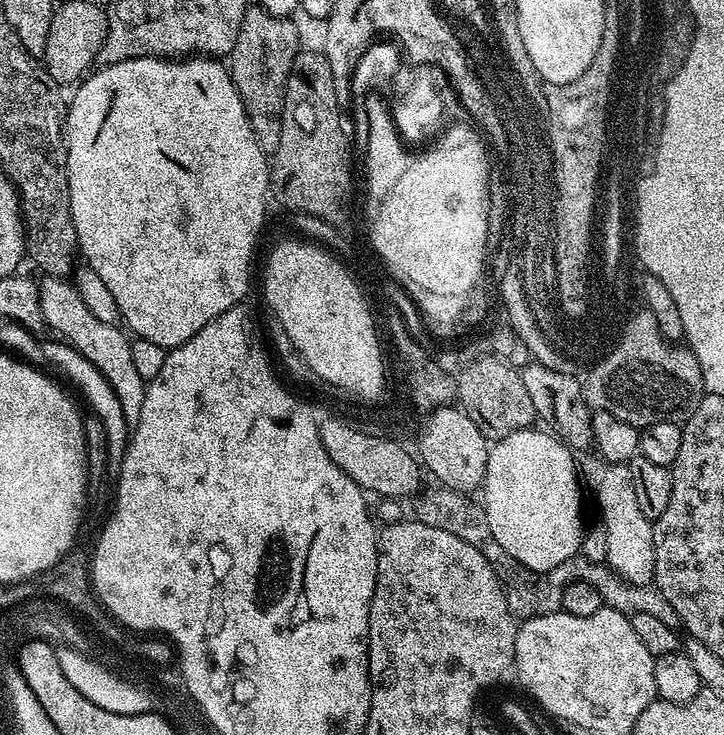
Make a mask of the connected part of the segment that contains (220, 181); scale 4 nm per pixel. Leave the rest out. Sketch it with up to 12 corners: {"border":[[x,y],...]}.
{"border":[[219,59],[62,120],[79,255],[167,350],[248,292],[269,157]]}

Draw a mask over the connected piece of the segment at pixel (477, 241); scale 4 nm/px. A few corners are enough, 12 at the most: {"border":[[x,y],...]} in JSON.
{"border":[[372,94],[368,192],[382,254],[464,292],[489,215],[467,127],[415,156]]}

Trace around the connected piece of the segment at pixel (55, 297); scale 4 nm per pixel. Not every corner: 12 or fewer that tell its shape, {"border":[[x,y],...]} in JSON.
{"border":[[39,281],[40,312],[93,363],[136,425],[148,386],[125,329],[97,319],[76,285]]}

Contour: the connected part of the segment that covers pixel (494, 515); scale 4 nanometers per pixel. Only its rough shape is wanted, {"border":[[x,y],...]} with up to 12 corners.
{"border":[[551,431],[488,449],[482,503],[498,546],[545,572],[586,525],[576,460]]}

